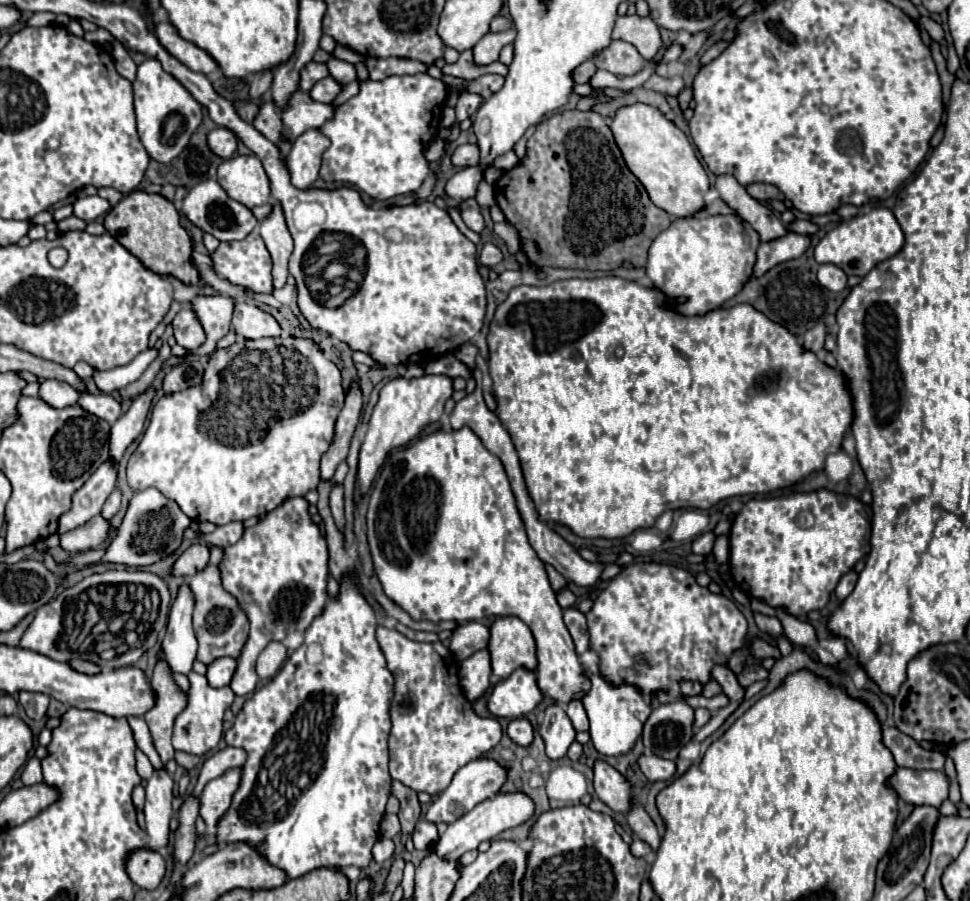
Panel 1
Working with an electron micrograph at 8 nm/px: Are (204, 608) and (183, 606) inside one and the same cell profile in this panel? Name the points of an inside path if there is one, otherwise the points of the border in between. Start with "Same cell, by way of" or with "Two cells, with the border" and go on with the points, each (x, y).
Two cells, with the border (186, 584), (194, 598), (192, 623), (198, 642), (196, 661)

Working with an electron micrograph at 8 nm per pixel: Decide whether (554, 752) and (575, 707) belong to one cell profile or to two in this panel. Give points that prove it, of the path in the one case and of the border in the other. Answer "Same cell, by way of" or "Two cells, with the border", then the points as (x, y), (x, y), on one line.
Two cells, with the border (565, 706), (567, 716), (569, 716), (569, 718), (571, 719), (571, 722), (573, 723), (573, 728), (575, 728), (576, 731)

